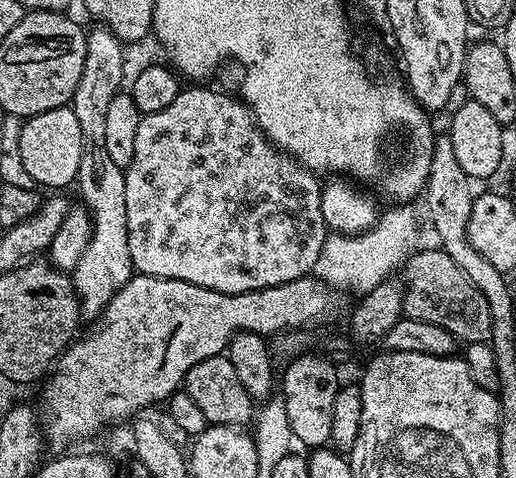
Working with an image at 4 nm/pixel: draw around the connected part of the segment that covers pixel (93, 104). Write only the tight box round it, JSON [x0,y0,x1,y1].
[70,26,134,317]

